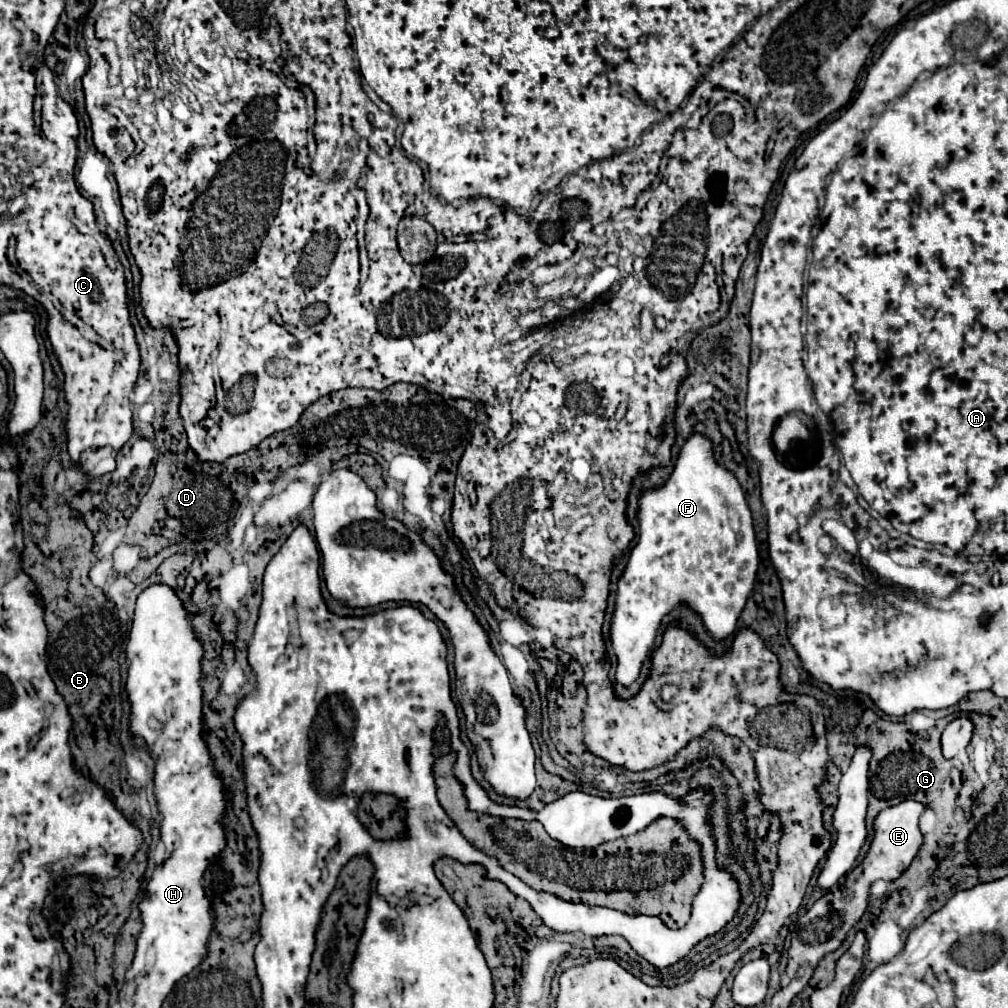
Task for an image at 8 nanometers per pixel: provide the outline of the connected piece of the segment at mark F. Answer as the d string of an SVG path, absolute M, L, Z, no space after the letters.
M701 423L695 425L693 437L683 445L679 453L679 467L675 463L669 483L661 489L647 491L641 495L637 517L639 541L629 555L623 577L619 579L615 615L611 621L611 643L617 655L615 679L625 687L637 679L641 663L649 657L661 619L681 601L689 603L701 615L707 631L715 639L729 637L735 631L737 617L753 589L759 565L753 519L745 495L733 473L715 463L711 455L711 441L703 437Z

